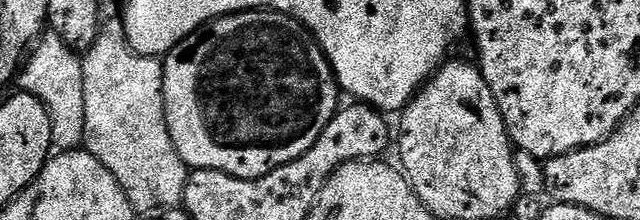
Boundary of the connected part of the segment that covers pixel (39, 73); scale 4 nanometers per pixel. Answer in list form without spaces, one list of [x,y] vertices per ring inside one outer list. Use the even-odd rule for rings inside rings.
[[[56,33],[43,34],[33,46],[20,75],[21,88],[28,93],[34,93],[48,109],[51,119],[51,139],[53,146],[60,151],[77,149],[83,144],[85,131],[85,85],[82,75],[83,62],[77,52],[65,43]]]

